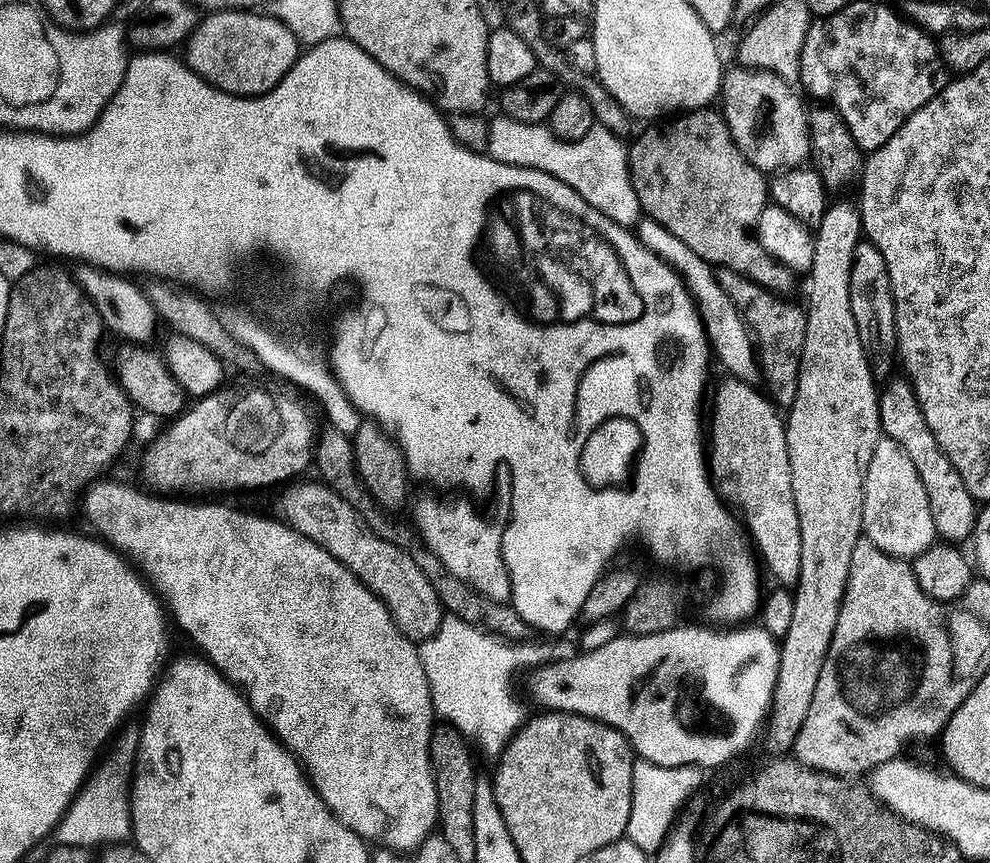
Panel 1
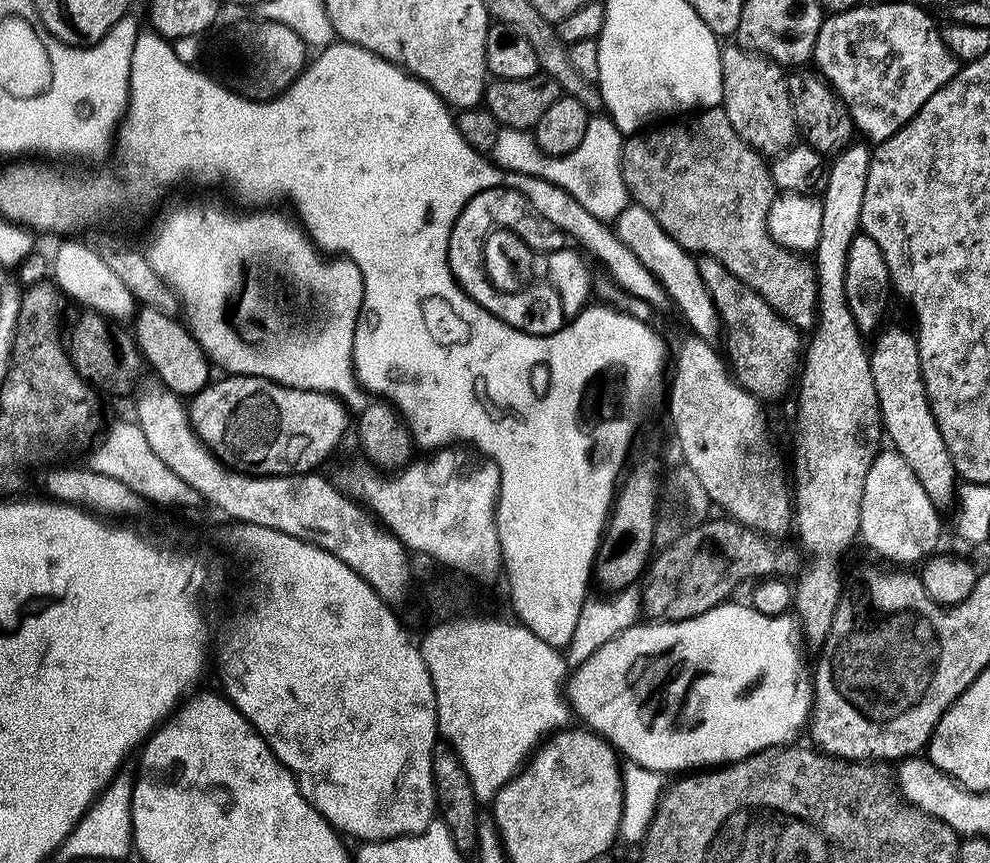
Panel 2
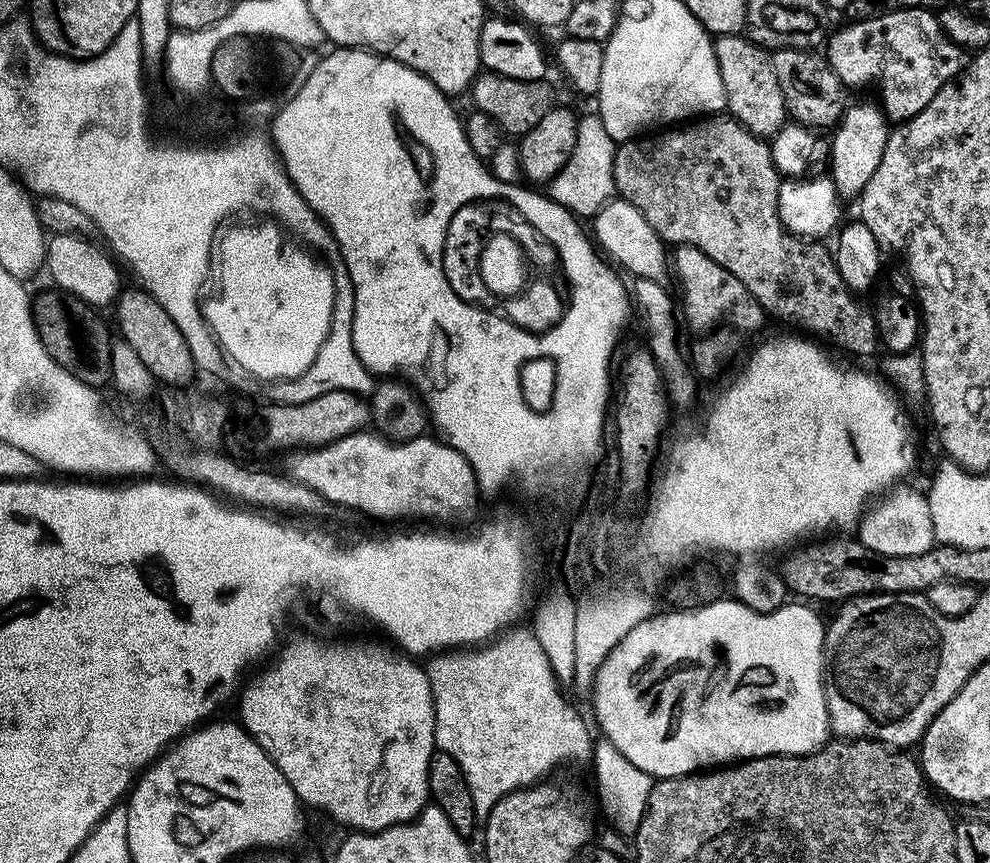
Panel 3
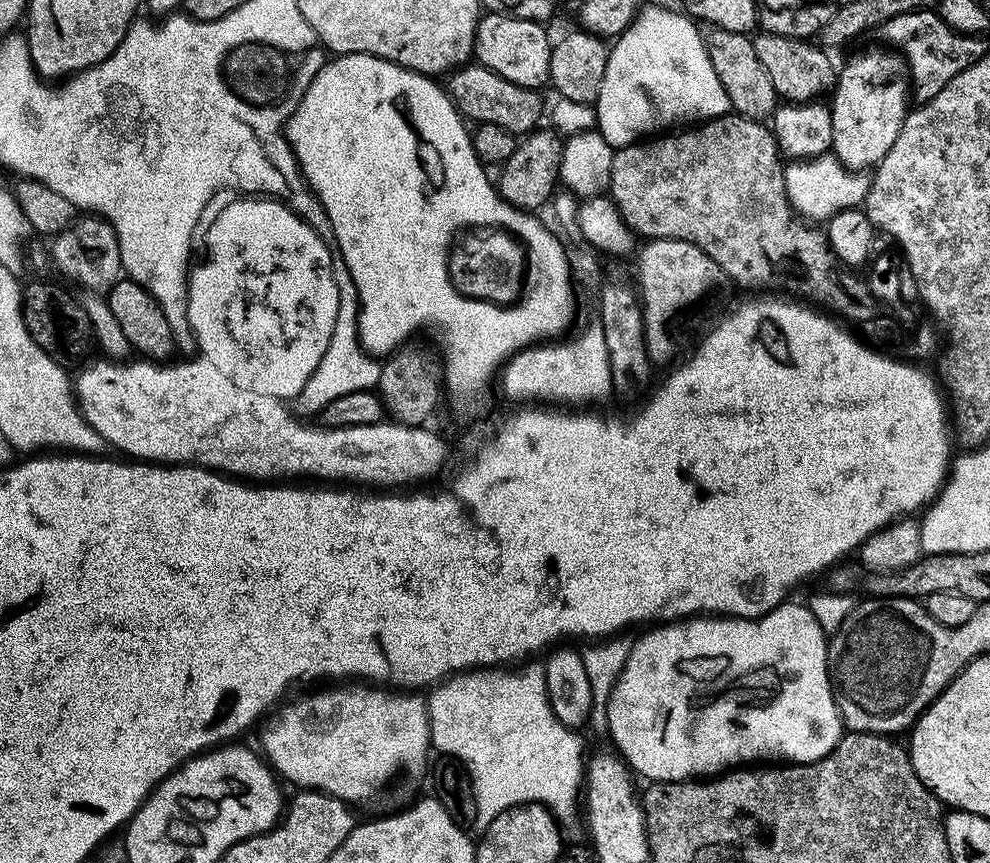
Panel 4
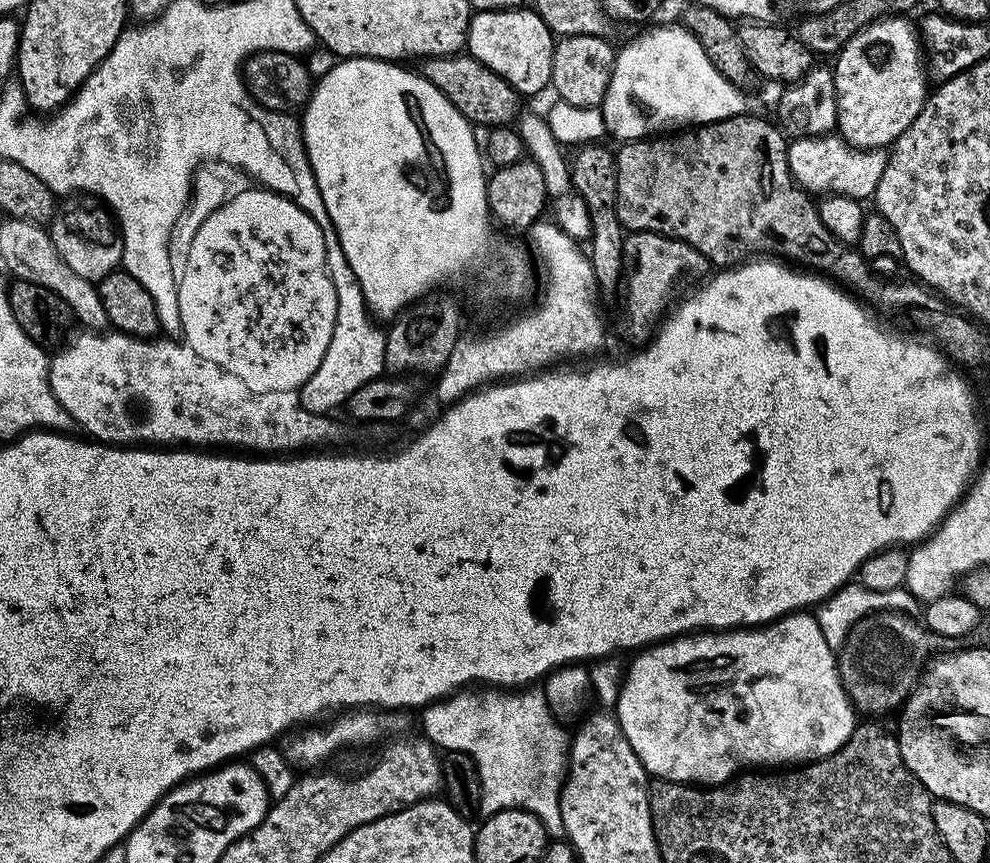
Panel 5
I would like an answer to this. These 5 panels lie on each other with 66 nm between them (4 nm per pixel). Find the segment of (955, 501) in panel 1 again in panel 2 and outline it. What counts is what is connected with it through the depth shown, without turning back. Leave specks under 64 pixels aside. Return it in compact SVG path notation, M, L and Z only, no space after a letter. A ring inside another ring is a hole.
M885 325L876 338L869 360L875 393L878 394L882 430L893 443L893 449L906 459L906 464L922 484L932 504L938 510L950 508L958 492L958 477L946 442L930 410L916 335L900 326Z

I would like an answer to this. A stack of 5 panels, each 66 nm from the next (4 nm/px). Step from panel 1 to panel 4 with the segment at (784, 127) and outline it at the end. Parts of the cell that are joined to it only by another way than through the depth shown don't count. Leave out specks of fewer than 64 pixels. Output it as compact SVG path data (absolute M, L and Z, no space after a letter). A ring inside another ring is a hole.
M721 28L709 31L709 33L706 36L708 57L714 66L714 74L718 74L726 90L729 105L741 116L771 117L777 107L778 97L770 82L770 74L766 74L762 62L758 62L758 54L754 54L752 36Z

